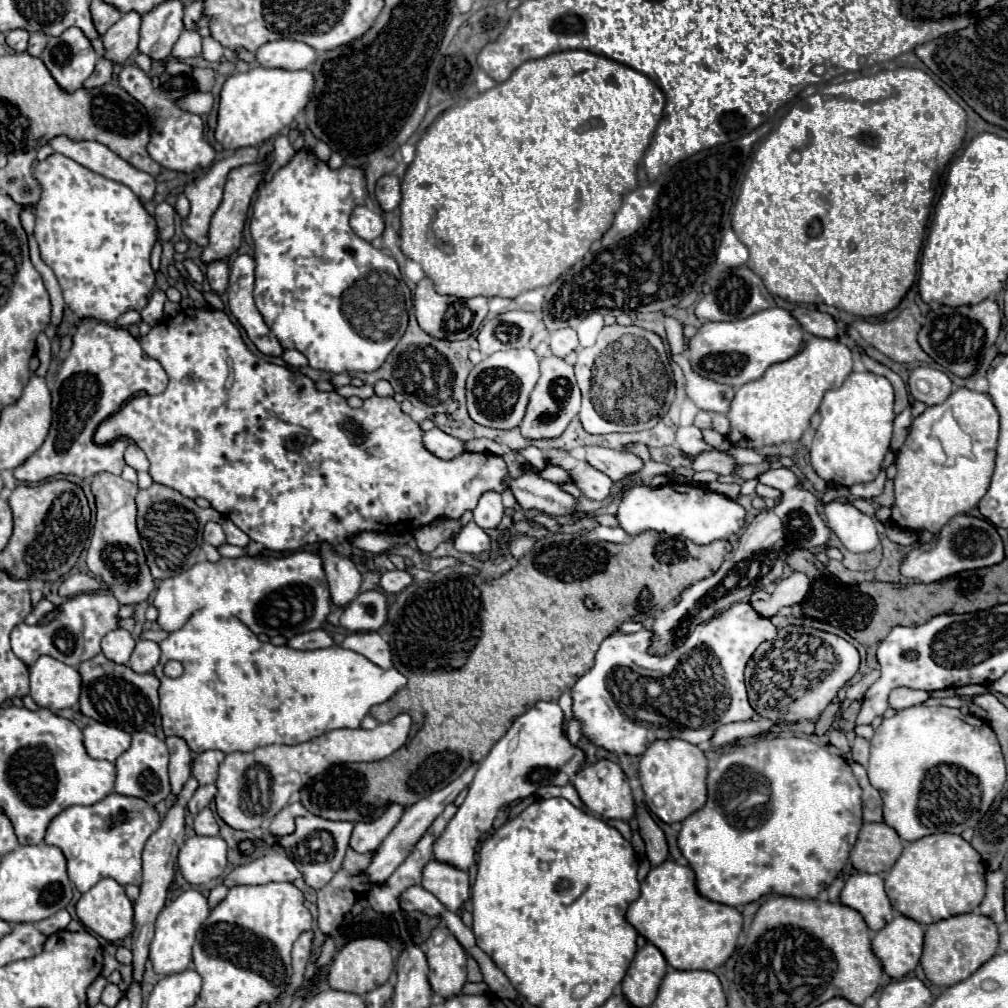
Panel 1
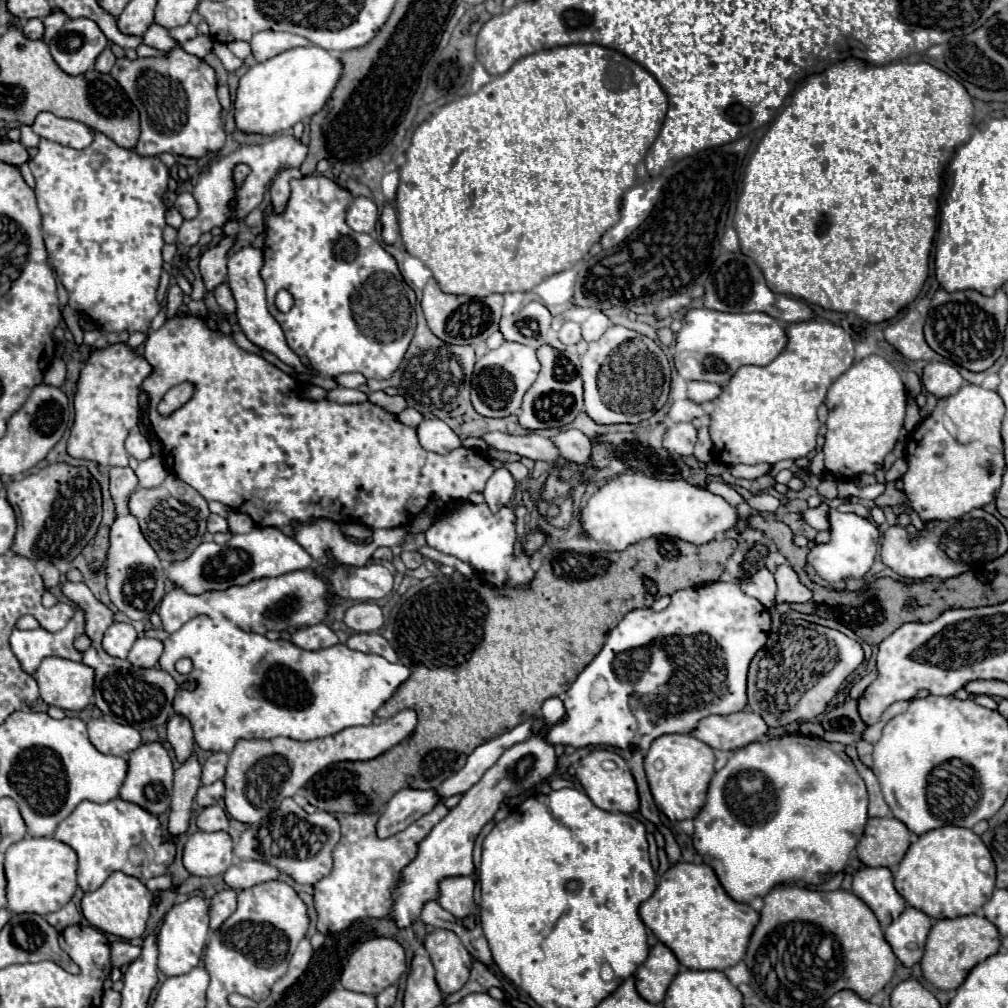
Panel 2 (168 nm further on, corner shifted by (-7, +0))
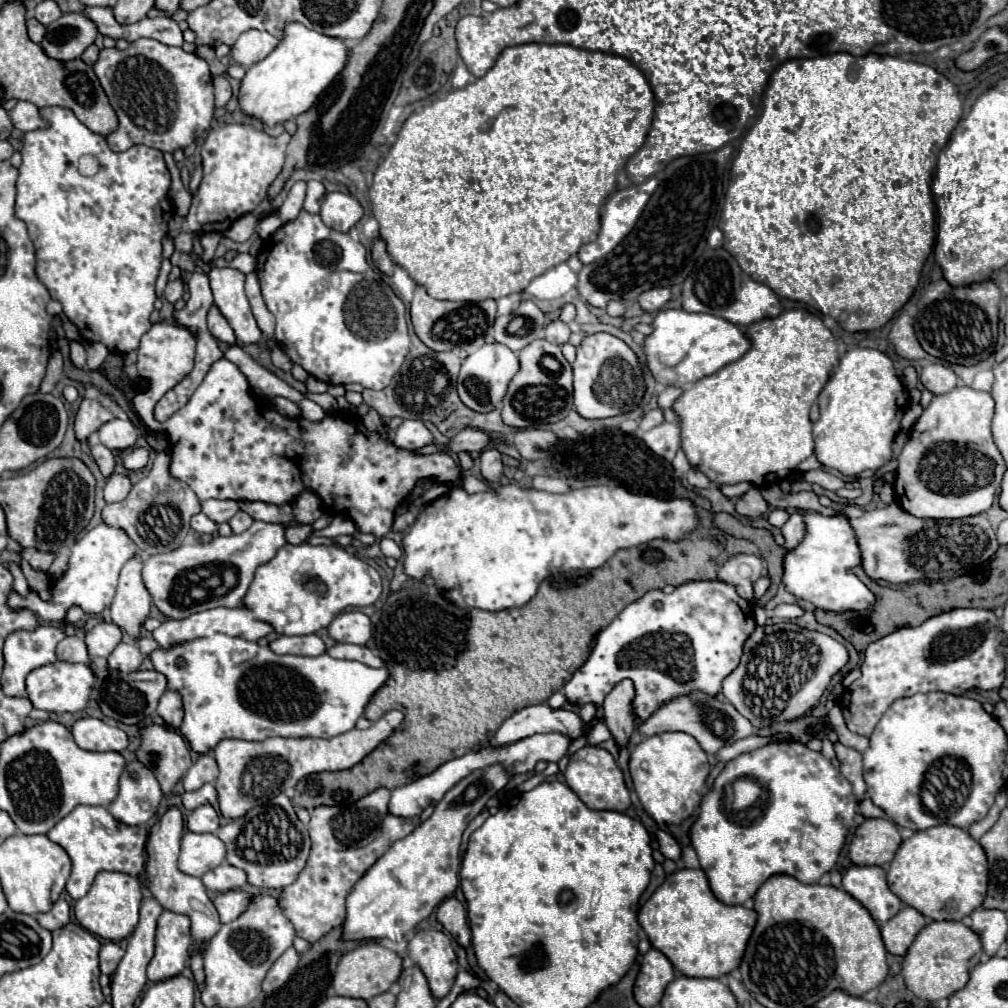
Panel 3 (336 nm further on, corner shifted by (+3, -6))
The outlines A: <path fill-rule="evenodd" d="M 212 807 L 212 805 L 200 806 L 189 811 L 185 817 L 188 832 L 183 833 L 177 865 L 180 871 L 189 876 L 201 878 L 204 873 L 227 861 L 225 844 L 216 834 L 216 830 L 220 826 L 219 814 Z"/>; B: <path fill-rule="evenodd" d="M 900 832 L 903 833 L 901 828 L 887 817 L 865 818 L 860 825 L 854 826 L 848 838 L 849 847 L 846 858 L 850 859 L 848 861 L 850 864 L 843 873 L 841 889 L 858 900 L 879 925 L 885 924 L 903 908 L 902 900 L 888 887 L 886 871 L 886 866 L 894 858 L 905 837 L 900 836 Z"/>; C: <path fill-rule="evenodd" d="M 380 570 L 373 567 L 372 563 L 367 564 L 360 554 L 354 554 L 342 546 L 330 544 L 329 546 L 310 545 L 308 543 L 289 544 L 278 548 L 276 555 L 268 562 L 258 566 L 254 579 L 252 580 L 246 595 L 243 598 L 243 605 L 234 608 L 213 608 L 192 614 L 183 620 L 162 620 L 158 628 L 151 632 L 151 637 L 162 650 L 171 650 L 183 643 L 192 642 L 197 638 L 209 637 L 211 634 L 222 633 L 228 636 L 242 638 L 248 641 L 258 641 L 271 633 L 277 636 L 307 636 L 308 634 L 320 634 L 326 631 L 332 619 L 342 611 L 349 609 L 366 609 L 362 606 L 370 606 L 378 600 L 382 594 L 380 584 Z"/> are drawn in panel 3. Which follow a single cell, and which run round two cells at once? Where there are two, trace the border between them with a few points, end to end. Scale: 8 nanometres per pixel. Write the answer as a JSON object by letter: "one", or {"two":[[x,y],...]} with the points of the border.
{"A":{"two":[[188,831],[213,832],[215,834]]},"B":{"two":[[850,864],[868,865],[885,867]]},"C":{"two":[[242,605],[255,619],[265,621],[272,628],[273,632]]}}

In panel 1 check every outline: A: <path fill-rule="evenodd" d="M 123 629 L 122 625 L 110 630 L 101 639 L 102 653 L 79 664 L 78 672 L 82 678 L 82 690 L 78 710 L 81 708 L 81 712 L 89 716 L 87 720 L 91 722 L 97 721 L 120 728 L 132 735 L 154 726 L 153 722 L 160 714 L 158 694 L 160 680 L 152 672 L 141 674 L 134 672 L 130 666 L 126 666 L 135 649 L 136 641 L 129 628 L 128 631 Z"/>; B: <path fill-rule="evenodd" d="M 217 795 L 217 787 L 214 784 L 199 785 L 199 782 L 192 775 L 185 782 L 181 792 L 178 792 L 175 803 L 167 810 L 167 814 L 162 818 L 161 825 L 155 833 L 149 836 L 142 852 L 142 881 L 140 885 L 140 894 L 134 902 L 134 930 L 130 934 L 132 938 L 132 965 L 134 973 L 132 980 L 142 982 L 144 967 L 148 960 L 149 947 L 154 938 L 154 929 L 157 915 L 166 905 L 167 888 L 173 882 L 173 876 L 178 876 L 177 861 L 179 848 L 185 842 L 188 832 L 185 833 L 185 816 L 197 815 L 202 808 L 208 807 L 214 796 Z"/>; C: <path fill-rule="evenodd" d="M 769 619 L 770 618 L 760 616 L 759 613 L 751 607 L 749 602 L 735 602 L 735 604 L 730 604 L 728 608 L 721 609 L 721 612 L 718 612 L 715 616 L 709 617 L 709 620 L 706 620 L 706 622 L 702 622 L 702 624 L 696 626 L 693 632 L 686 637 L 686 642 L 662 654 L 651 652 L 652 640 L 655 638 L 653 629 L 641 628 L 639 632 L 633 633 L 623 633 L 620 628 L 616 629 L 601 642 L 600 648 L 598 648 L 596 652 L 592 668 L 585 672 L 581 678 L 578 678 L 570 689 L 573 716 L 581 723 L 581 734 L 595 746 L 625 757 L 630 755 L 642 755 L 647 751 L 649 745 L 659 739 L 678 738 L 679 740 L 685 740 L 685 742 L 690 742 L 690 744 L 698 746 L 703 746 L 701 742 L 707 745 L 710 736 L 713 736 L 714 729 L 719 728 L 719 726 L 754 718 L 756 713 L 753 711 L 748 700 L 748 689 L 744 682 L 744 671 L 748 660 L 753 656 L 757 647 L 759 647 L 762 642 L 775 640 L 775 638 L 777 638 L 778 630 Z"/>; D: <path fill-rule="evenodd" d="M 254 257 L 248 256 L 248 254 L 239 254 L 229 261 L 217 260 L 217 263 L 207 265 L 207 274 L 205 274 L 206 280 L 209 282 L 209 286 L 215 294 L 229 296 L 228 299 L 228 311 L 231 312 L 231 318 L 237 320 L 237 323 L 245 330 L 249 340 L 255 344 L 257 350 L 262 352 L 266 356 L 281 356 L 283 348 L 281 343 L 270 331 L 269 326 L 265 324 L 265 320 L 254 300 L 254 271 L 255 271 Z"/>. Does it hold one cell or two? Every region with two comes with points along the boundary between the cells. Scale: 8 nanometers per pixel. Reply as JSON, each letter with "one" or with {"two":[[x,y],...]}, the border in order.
{"A":{"two":[[101,653],[114,663],[125,665]]},"B":{"two":[[200,785],[186,803],[187,814]]},"C":"one","D":{"two":[[229,261],[228,277],[225,293]]}}

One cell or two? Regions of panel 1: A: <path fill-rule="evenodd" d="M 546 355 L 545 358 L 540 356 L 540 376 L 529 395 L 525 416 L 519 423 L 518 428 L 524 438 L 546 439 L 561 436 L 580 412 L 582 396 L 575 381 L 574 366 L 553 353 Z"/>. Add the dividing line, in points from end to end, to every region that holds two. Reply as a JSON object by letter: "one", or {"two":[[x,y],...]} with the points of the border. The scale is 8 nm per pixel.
{"A":"one"}

